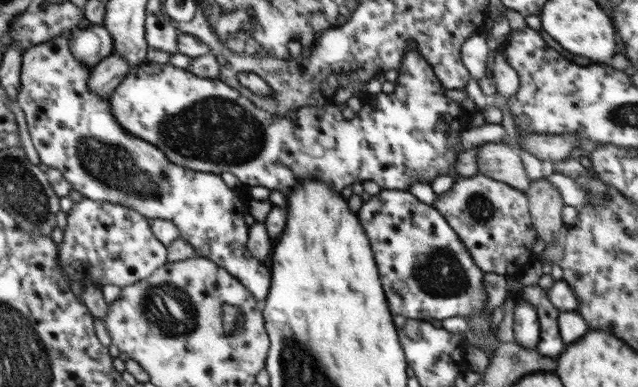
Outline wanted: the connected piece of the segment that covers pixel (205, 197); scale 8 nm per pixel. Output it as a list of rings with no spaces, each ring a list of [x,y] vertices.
[[[69,30],[69,32],[64,32],[61,35],[53,37],[49,41],[34,45],[32,48],[25,50],[25,53],[23,54],[20,73],[20,90],[16,97],[16,101],[25,113],[27,127],[42,166],[46,169],[55,168],[61,171],[61,173],[64,173],[65,179],[71,184],[72,189],[79,191],[85,198],[92,199],[93,201],[107,201],[113,202],[114,204],[129,206],[131,209],[139,210],[139,212],[144,214],[150,221],[156,220],[157,218],[172,221],[178,226],[180,237],[193,246],[196,256],[209,258],[211,261],[216,262],[218,266],[223,266],[233,277],[236,277],[252,292],[260,304],[263,304],[263,301],[269,293],[271,272],[268,261],[261,261],[260,259],[253,257],[249,251],[249,225],[247,225],[244,220],[246,214],[249,213],[249,205],[246,202],[246,199],[239,199],[239,195],[233,191],[233,188],[229,188],[223,183],[223,179],[219,177],[219,174],[213,175],[213,172],[205,173],[193,171],[185,169],[183,166],[176,165],[176,163],[173,163],[159,146],[153,145],[152,142],[145,141],[144,138],[135,137],[132,133],[129,133],[127,129],[124,129],[124,126],[116,120],[116,116],[113,114],[109,98],[99,97],[96,93],[92,92],[92,88],[89,86],[89,79],[91,79],[91,65],[85,65],[84,62],[80,61],[70,49],[71,35],[73,35],[73,33],[75,33],[75,31]]]

